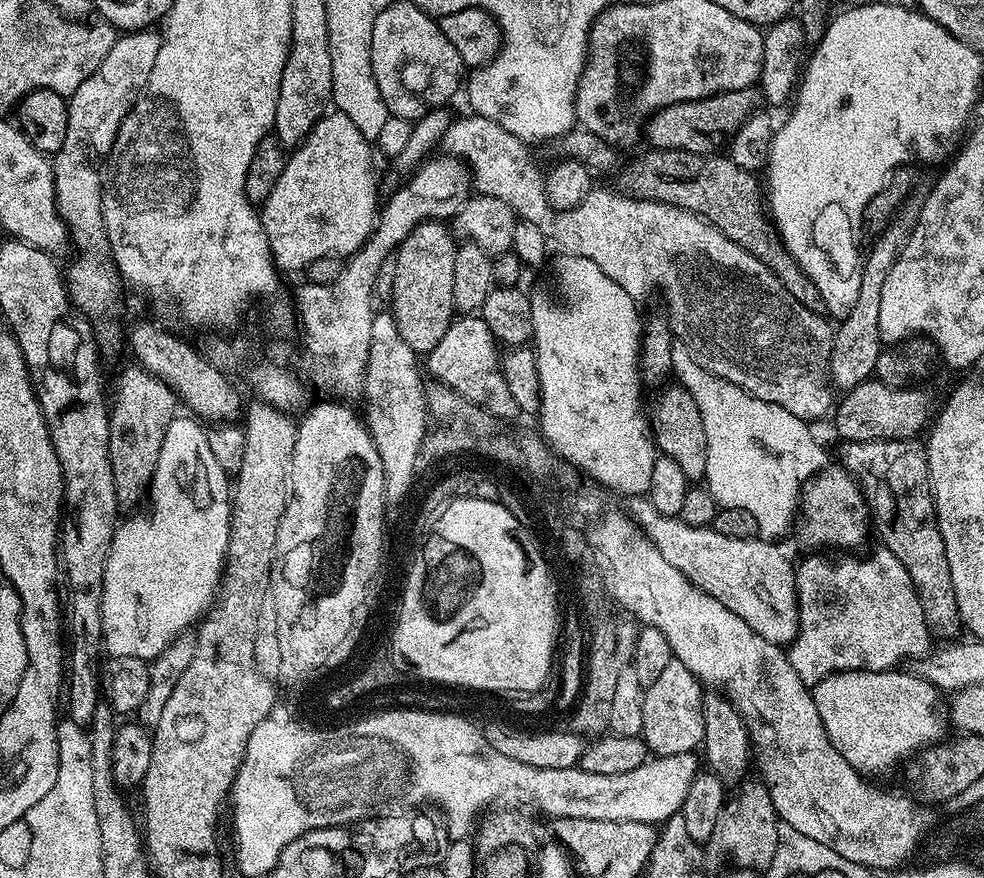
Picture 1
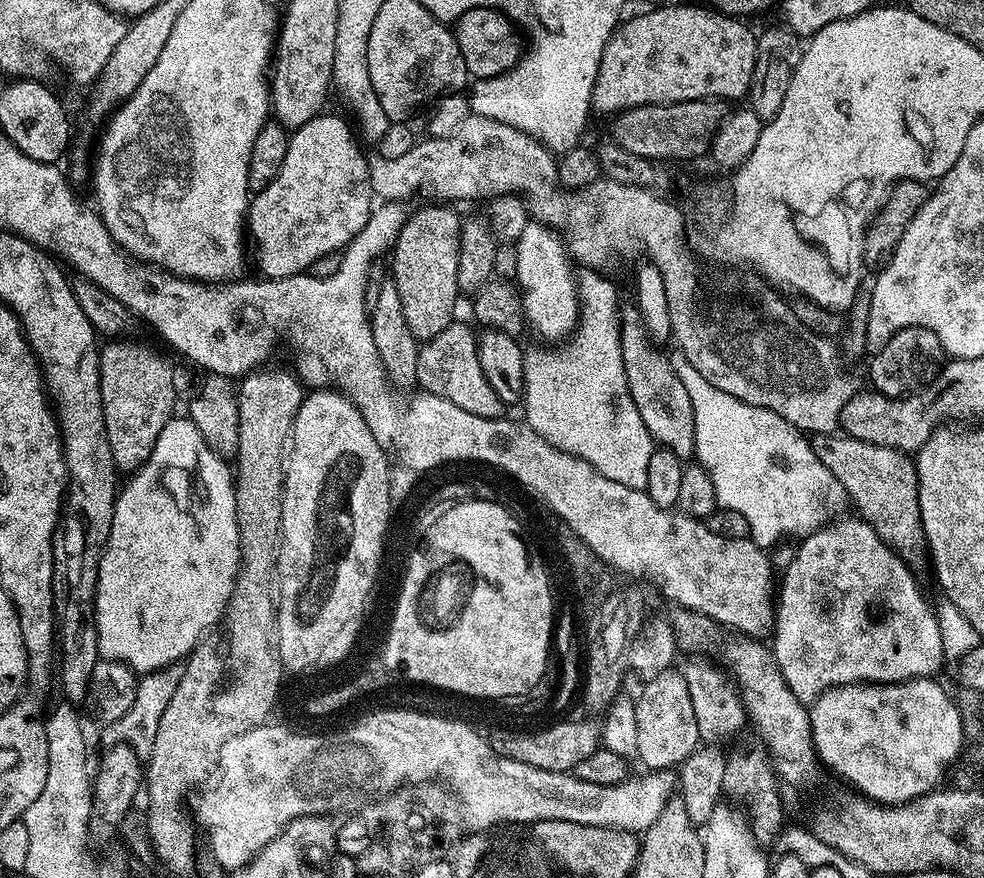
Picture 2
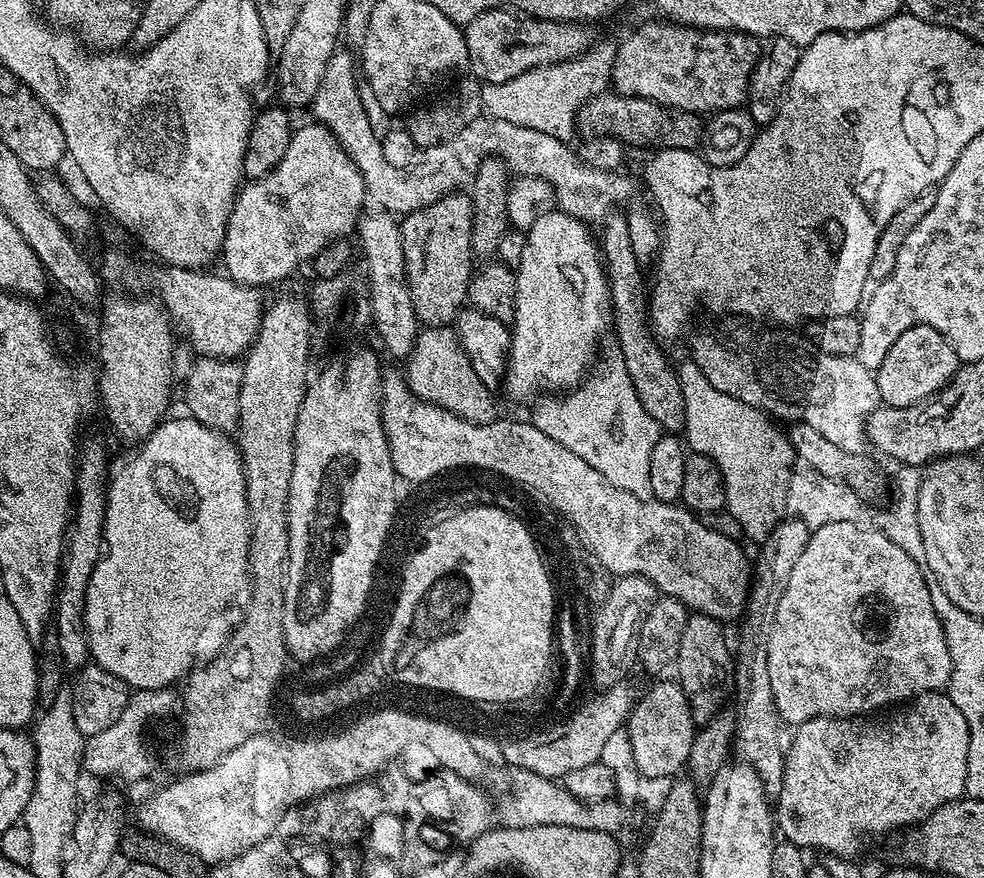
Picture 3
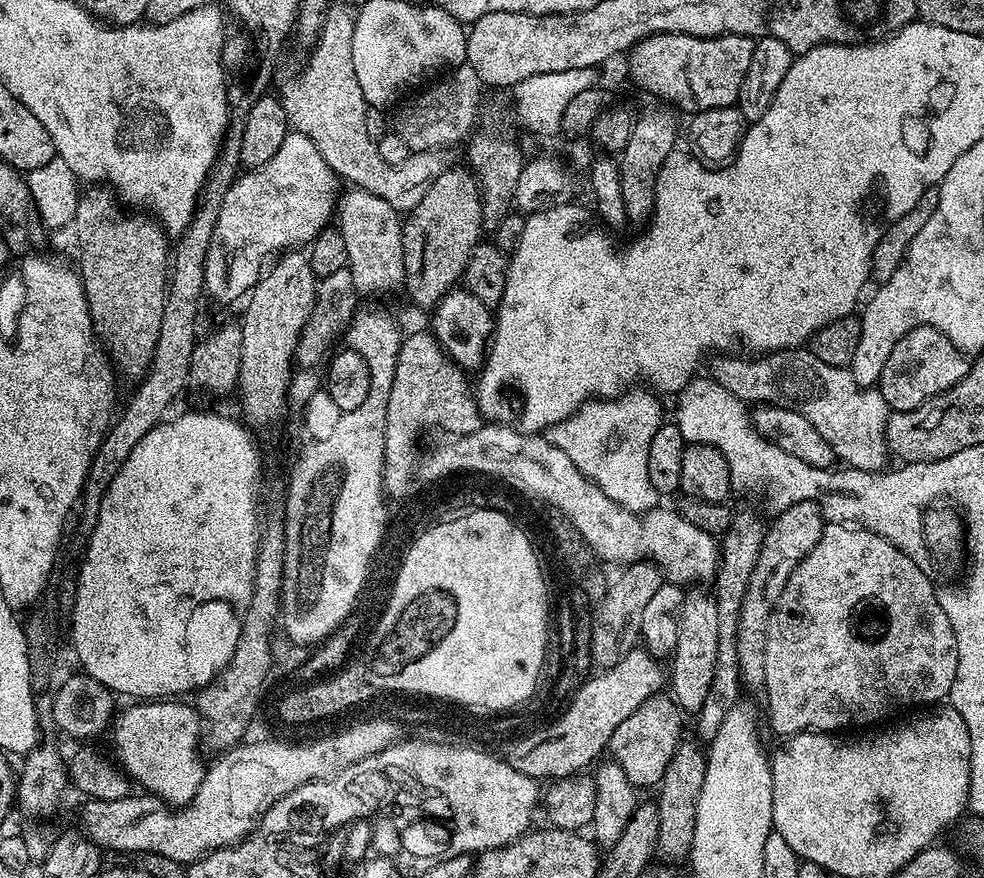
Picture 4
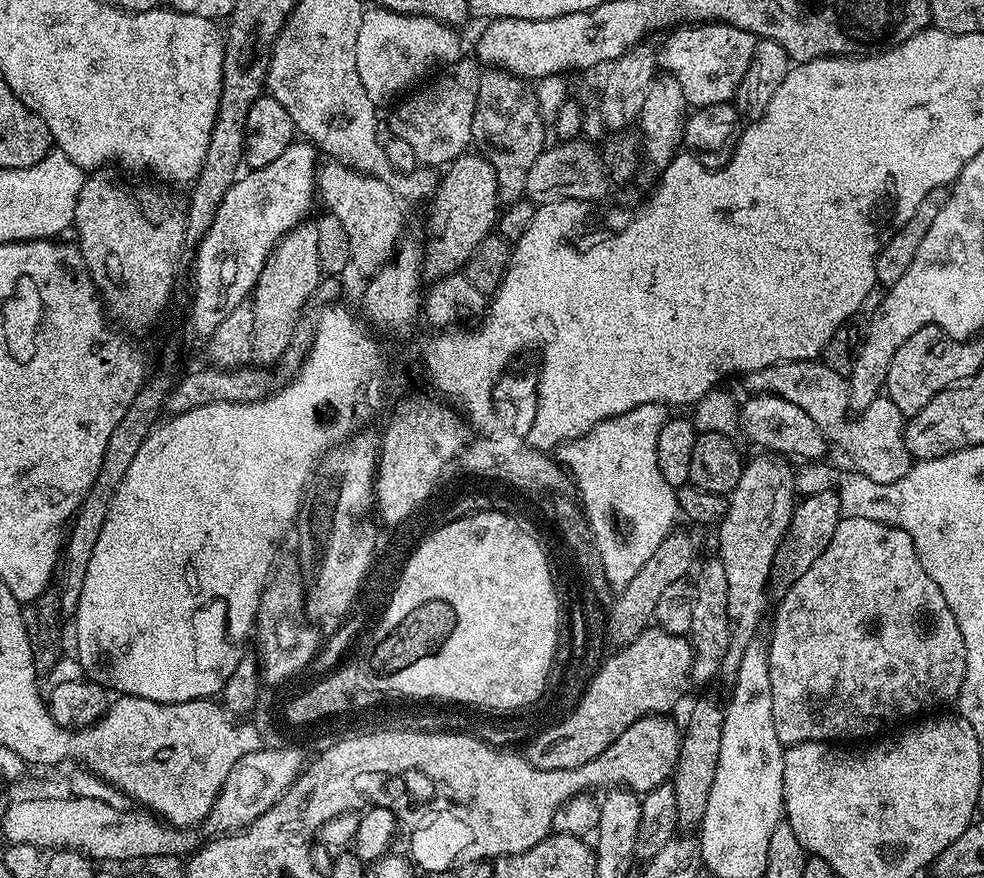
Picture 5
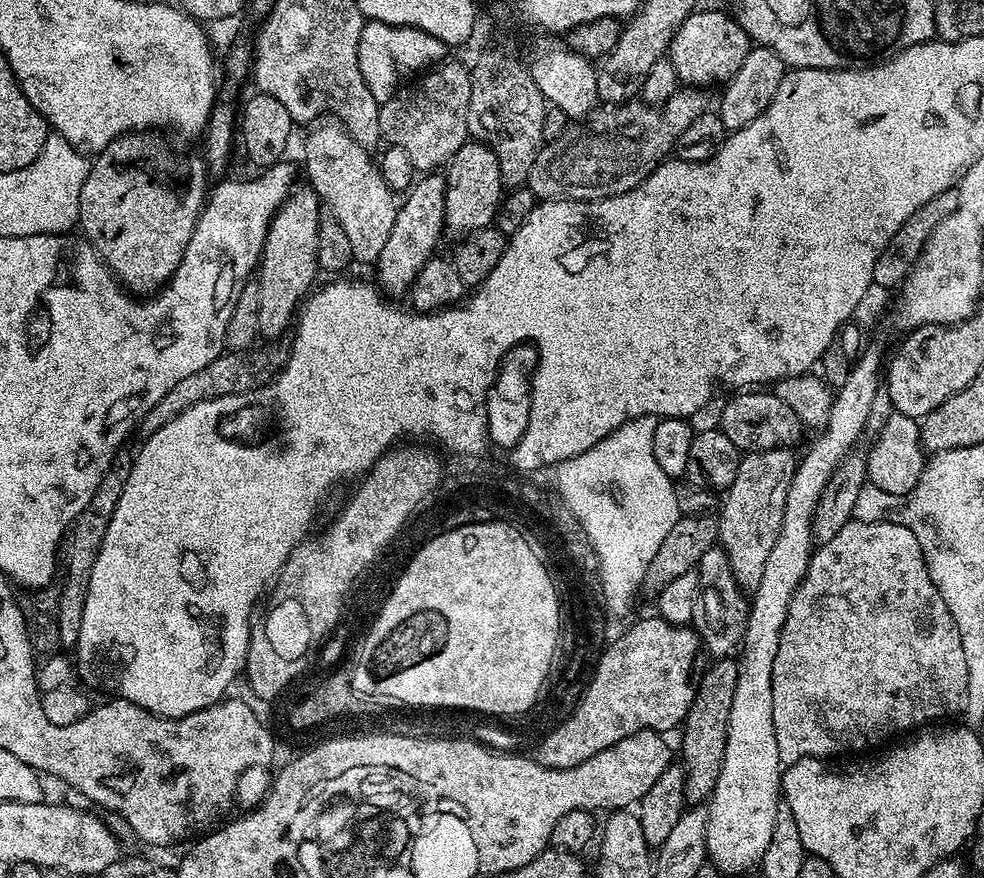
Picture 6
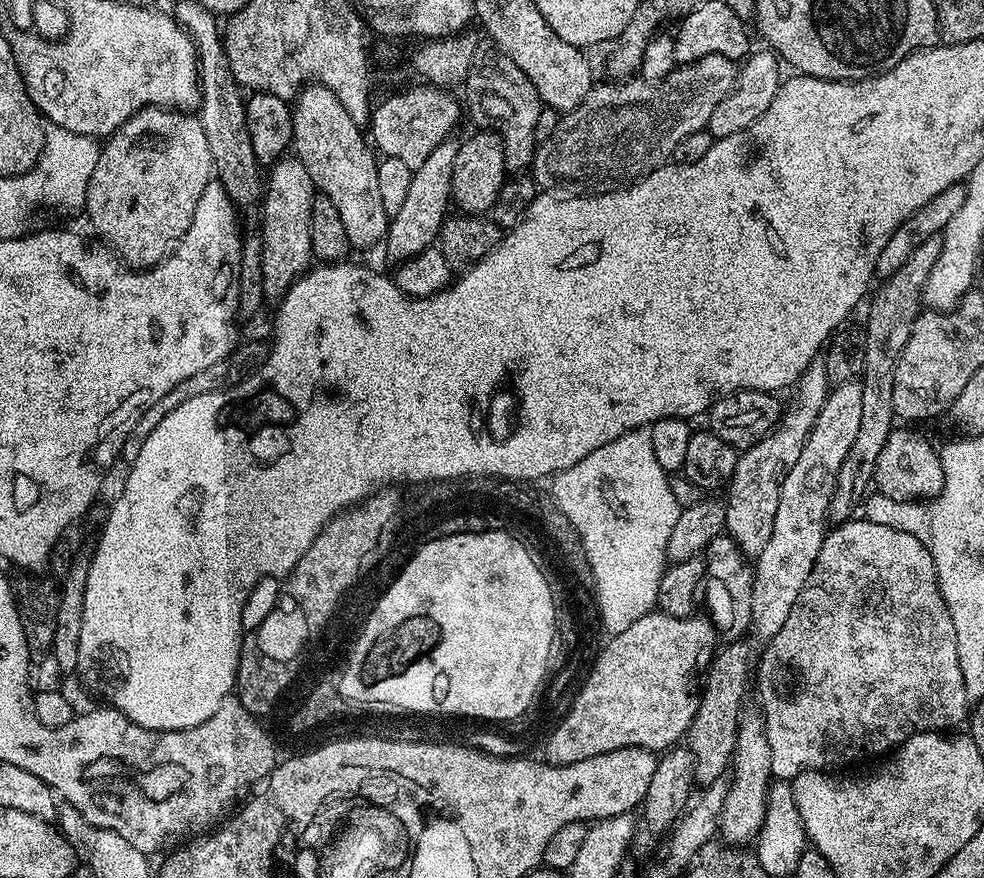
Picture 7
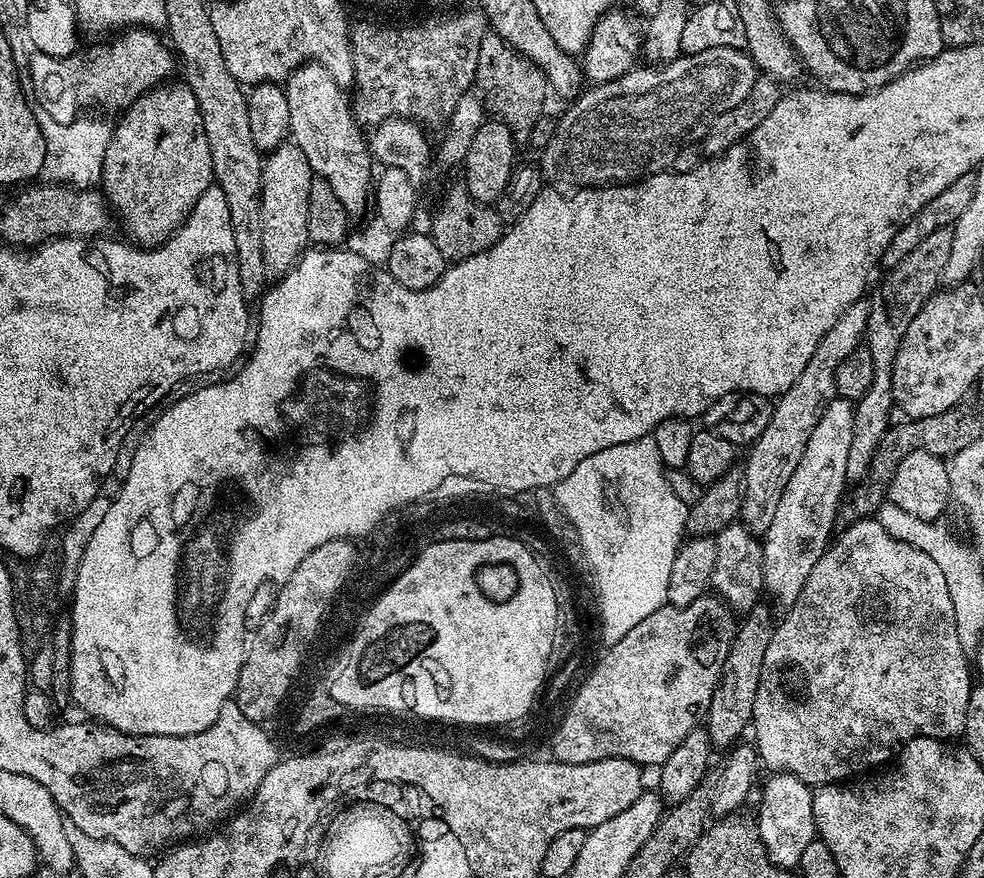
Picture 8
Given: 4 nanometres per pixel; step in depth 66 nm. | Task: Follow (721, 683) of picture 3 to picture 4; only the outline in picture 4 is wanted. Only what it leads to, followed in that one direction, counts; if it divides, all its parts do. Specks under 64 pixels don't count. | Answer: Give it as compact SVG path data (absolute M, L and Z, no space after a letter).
M692 586L685 591L678 622L678 646L670 663L670 689L681 709L698 710L706 702L710 678L714 678L714 662L718 662L718 612L708 612L708 602L713 593Z

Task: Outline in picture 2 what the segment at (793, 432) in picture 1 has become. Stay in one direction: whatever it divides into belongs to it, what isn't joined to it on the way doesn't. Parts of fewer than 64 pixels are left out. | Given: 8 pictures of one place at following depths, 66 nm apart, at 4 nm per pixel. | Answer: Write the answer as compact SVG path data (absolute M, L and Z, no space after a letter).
M677 359L675 367L694 404L695 459L714 478L717 505L726 510L738 510L738 514L750 522L750 538L756 545L765 550L775 549L781 542L787 541L784 540L787 536L809 536L843 513L840 511L844 504L849 503L848 491L828 474L826 466L822 466L818 454L814 454L811 439L805 433L774 410L750 406L718 390L718 386L710 386L710 382L706 382L706 378L702 378L688 360Z

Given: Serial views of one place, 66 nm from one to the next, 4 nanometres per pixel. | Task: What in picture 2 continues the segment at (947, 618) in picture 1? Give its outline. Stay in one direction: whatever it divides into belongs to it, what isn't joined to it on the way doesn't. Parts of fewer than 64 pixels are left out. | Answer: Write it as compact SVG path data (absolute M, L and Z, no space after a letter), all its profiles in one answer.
M816 434L811 437L812 449L814 454L818 454L818 458L822 462L822 466L826 466L826 470L830 476L833 476L836 483L840 484L848 491L849 501L854 505L856 503L856 508L859 515L862 517L865 524L869 524L872 529L882 537L884 541L887 542L889 548L908 565L909 568L913 570L920 570L924 562L929 559L930 551L928 549L928 542L924 536L924 527L920 521L920 482L918 480L918 474L916 473L916 461L913 459L909 453L899 452L893 448L887 448L886 446L874 446L873 444L864 444L860 440L855 440L852 436L847 434Z

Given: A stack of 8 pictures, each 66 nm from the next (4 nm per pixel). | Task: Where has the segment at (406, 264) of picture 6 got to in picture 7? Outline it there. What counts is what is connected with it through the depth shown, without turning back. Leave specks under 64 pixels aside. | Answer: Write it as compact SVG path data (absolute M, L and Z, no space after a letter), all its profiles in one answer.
M449 138L430 151L430 156L412 173L410 190L398 214L388 222L388 256L395 262L403 262L427 248L433 247L440 239L440 227L450 215L452 204L452 179L454 178L454 158L458 158L460 140Z

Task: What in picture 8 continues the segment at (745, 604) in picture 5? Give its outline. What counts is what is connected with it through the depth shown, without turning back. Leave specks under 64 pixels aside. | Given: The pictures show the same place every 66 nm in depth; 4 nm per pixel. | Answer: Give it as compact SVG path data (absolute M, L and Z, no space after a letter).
M862 298L852 303L849 310L834 322L818 342L813 357L806 362L806 367L797 381L775 401L770 422L749 447L746 464L742 467L743 502L739 519L751 532L764 533L770 526L770 521L774 519L779 499L782 498L782 490L801 461L811 431L814 430L826 406L837 395L834 374L837 373L838 364L861 345L866 322L869 320L869 308L869 301Z

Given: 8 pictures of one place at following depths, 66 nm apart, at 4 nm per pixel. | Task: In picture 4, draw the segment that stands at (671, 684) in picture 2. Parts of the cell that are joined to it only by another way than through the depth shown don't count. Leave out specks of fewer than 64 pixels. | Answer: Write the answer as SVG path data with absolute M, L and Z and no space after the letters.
M657 694L642 702L642 706L638 706L638 710L634 710L634 714L630 714L630 718L626 718L626 722L618 726L618 730L614 730L607 751L613 752L620 759L617 760L618 767L637 789L643 790L647 784L659 785L664 779L670 760L682 743L680 715L681 709L671 695Z

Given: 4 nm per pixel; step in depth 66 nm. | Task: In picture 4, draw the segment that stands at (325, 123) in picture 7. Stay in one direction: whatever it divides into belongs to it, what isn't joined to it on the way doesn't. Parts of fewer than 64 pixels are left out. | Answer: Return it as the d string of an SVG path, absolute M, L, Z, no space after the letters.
M349 187L338 200L338 227L346 238L346 254L352 281L356 283L357 293L392 292L404 282L404 226L401 213L397 212L386 198L372 194L365 188Z

